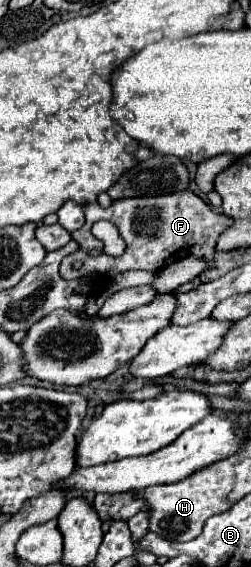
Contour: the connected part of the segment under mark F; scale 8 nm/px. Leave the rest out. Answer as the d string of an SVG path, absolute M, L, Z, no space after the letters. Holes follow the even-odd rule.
M191 189L179 191L179 193L169 193L169 195L157 195L157 197L133 197L133 199L119 199L113 201L109 207L101 207L97 201L87 203L87 221L85 225L71 233L73 241L79 243L79 251L89 253L91 249L103 249L103 243L91 235L91 225L99 219L107 219L113 225L117 225L121 237L127 241L127 249L121 257L109 257L109 255L99 255L99 257L89 257L89 255L67 255L61 261L59 275L63 279L79 279L89 273L107 273L107 277L129 271L129 269L145 269L145 271L159 271L165 265L197 255L205 257L209 261L207 269L215 267L213 261L213 249L215 249L215 239L231 225L231 219L227 215L217 213L213 207L209 207L199 195L195 195ZM81 259L83 267L79 271L73 269L73 261Z

